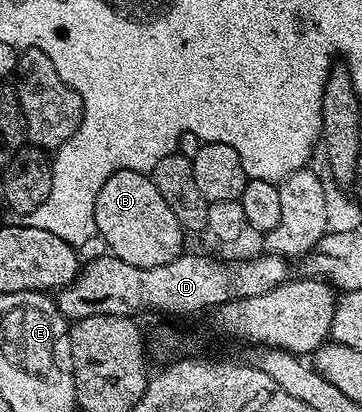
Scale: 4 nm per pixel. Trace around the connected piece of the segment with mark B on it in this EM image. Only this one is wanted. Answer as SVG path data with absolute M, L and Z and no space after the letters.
M120 170L112 174L112 178L108 178L104 186L100 186L100 194L96 194L94 217L96 218L96 233L100 240L102 236L103 242L110 247L107 248L109 255L122 259L128 266L151 268L172 262L177 256L183 255L184 229L182 224L176 218L176 214L172 214L168 202L164 202L160 190L156 190L153 179L145 172Z

